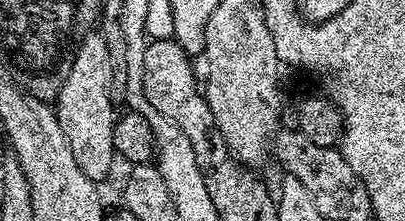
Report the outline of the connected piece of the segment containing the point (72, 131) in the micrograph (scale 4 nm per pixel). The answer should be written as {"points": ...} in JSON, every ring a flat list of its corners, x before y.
{"points":[[100,32,89,33,84,35,86,38,82,40,77,54,72,55,73,63,67,72,67,80,63,88,56,96,55,109,59,128,63,128,63,136,67,136,67,144,71,144,71,156,75,156,75,164,83,168,83,176,101,184,112,172,113,158,115,159,113,148,115,103,109,92,113,69,105,37]]}

